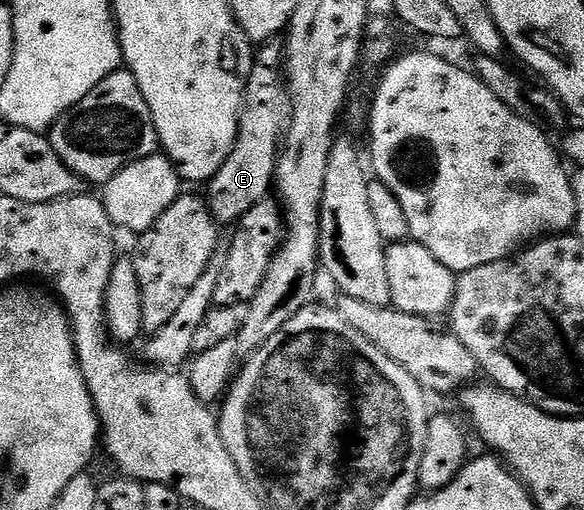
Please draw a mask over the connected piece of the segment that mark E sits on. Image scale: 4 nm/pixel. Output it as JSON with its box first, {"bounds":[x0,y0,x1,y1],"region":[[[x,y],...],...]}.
{"bounds":[205,40,285,223],"region":[[[279,40],[262,43],[254,55],[254,65],[243,87],[239,134],[225,164],[221,164],[219,171],[205,186],[205,190],[211,193],[209,209],[216,223],[238,223],[240,218],[244,218],[256,204],[272,193],[281,135],[285,130],[285,110],[279,107],[285,102],[285,79],[280,70],[282,61],[283,42]]]}

